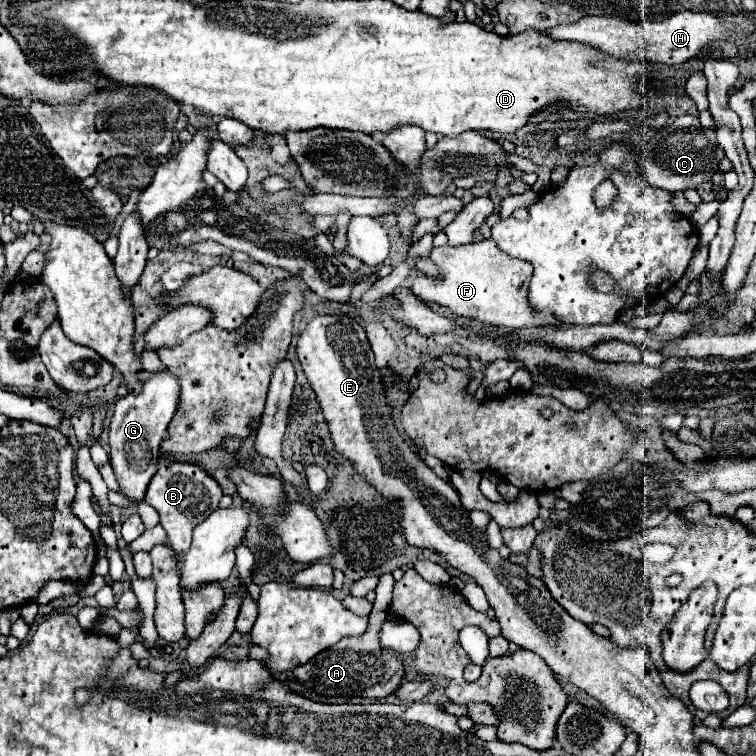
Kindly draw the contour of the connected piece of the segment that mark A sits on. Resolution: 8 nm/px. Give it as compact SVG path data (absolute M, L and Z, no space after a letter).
M385 574L379 578L379 584L375 588L377 598L373 602L373 610L369 614L369 628L359 638L343 638L333 648L327 648L319 652L313 660L309 660L303 666L297 666L293 670L293 676L297 682L301 682L307 690L315 692L319 696L319 702L329 704L341 704L347 702L347 698L361 696L361 698L385 698L403 680L403 662L399 654L393 654L391 650L385 650L379 646L379 630L381 624L387 618L387 606L391 602L391 590L393 590L393 576Z

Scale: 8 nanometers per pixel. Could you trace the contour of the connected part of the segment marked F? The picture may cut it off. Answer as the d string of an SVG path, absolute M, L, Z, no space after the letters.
M479 240L479 242L471 242L471 244L463 244L463 246L443 246L443 248L433 248L431 250L431 260L433 264L439 268L439 276L431 278L425 274L417 274L413 280L413 294L421 300L421 302L433 302L439 306L449 308L455 316L463 316L463 318L471 318L471 320L479 320L487 326L499 326L499 328L535 328L535 326L553 326L553 324L561 324L559 320L555 320L549 314L539 314L531 310L529 302L527 302L527 286L533 274L533 266L525 260L519 258L511 258L505 252L501 252L497 248L497 244L493 240Z

